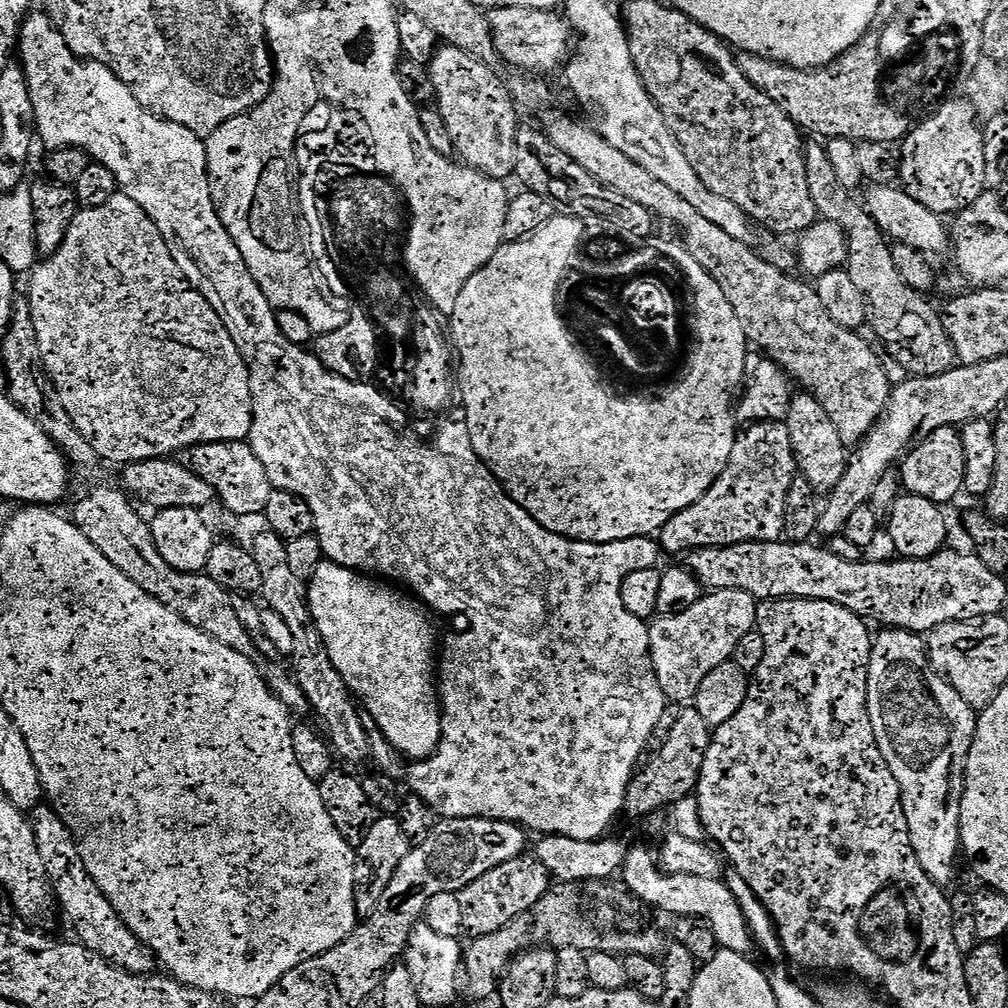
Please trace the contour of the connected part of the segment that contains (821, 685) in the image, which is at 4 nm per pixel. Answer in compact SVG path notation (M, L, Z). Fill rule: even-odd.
M790 599L759 601L756 622L766 642L766 658L762 658L762 666L758 666L751 677L748 697L746 702L742 702L742 710L738 710L740 716L734 714L736 720L730 718L732 724L728 722L724 732L713 731L706 750L706 758L712 760L712 772L708 772L708 764L702 762L700 781L696 783L694 795L707 839L719 849L727 863L728 860L732 863L731 871L740 876L750 890L754 890L758 902L762 902L776 925L783 955L788 955L793 965L799 966L803 960L858 960L862 970L868 972L870 978L876 978L875 987L880 989L884 980L912 976L898 970L906 964L914 964L918 960L956 960L962 955L962 949L956 945L956 932L952 929L952 904L944 893L947 891L936 884L926 870L922 870L922 862L918 862L918 854L914 854L906 814L900 806L900 787L894 774L890 774L890 766L886 766L886 758L882 758L882 750L878 748L874 726L870 722L868 667L874 636L871 631L868 633L869 625L834 602Z

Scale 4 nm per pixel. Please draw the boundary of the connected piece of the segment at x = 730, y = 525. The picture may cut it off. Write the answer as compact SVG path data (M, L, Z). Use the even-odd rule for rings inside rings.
M769 422L753 424L745 427L743 431L736 437L736 445L730 454L730 458L726 462L726 466L722 470L722 474L712 483L710 490L706 490L706 494L702 494L702 498L698 498L698 502L694 502L690 506L686 506L686 510L676 512L672 515L672 520L666 522L658 533L658 543L665 553L681 552L687 554L695 552L697 548L725 548L731 544L748 544L751 540L759 540L761 542L776 542L784 536L784 515L788 509L788 498L792 495L792 482L797 479L798 469L796 466L796 455L792 449L792 439L788 433L787 423Z

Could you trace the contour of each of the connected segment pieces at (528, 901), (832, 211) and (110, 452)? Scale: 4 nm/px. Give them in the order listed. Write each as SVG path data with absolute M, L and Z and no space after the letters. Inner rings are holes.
M521 858L519 860L511 860L510 862L502 862L502 866L494 866L494 870L482 874L482 878L470 882L470 886L466 886L458 893L462 902L464 932L467 935L470 934L469 937L472 938L494 934L494 930L502 930L502 926L506 926L506 922L514 922L514 918L526 914L526 910L533 908L549 891L550 877L540 860Z
M820 142L804 145L806 158L806 180L810 185L810 198L817 213L823 219L837 223L848 240L846 271L858 286L864 304L868 307L867 323L872 324L876 336L888 347L888 352L905 368L909 377L937 376L957 367L956 351L944 330L941 313L927 304L925 297L916 292L898 274L889 241L879 226L858 203L852 201L853 193L838 182L838 174L830 163L827 147Z
M117 194L110 202L102 202L102 206L80 208L70 222L70 230L66 230L66 238L62 246L53 256L37 263L31 273L32 289L26 293L32 306L34 331L38 333L38 350L42 354L44 369L52 379L53 386L58 390L58 398L62 398L62 406L66 406L66 414L70 414L70 422L90 442L101 461L109 460L112 464L127 466L137 464L139 460L159 460L190 450L195 444L209 444L227 440L247 441L252 425L252 391L250 390L250 370L238 350L234 346L234 338L230 338L230 330L226 330L224 320L218 318L214 306L202 298L202 294L193 288L192 283L178 270L178 262L170 254L170 246L158 234L158 226L134 202L134 198Z

